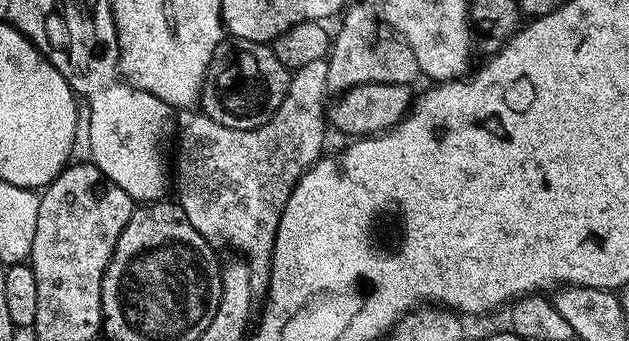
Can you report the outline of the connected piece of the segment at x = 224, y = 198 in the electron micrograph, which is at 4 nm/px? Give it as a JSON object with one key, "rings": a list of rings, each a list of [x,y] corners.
{"rings":[[[318,60],[317,62],[309,62],[309,66],[301,66],[291,72],[291,85],[285,94],[285,98],[281,102],[281,106],[273,114],[273,118],[269,118],[269,122],[265,122],[260,128],[250,128],[249,130],[233,130],[221,126],[221,122],[213,122],[213,118],[196,114],[187,125],[182,125],[181,131],[177,136],[177,147],[173,152],[173,192],[176,192],[177,203],[179,208],[187,216],[190,222],[202,236],[207,237],[212,242],[220,240],[223,244],[228,244],[231,248],[236,248],[240,252],[242,259],[245,261],[247,269],[251,271],[251,291],[256,297],[263,298],[267,295],[267,283],[271,277],[271,259],[273,258],[273,246],[275,245],[275,235],[277,234],[277,226],[281,222],[281,214],[285,210],[285,202],[289,202],[289,194],[293,194],[293,190],[297,186],[297,182],[309,171],[320,156],[324,155],[323,148],[323,128],[325,129],[325,101],[328,99],[329,89],[327,86],[327,61]]]}

